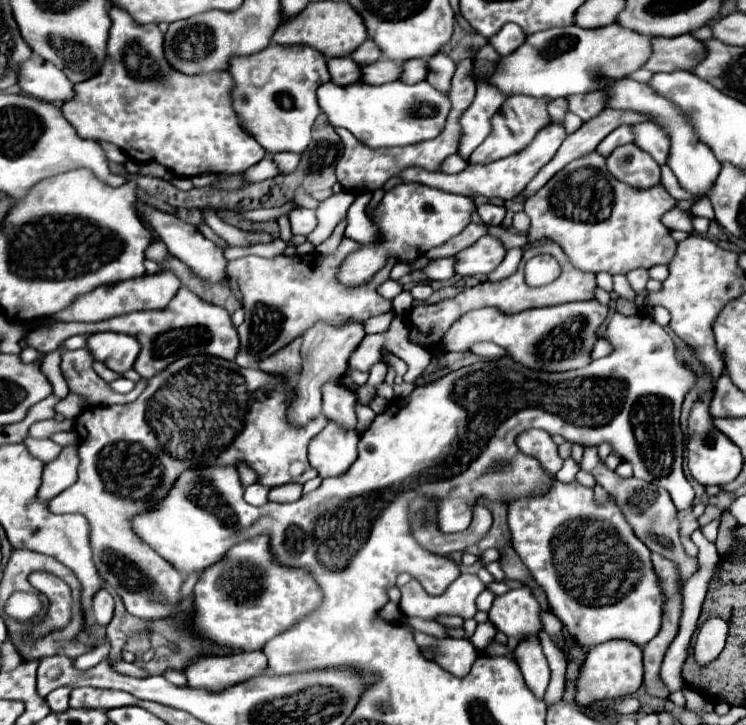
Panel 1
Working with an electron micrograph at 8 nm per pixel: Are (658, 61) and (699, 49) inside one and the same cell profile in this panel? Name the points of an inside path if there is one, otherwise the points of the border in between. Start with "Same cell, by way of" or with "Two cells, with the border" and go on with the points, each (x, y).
Same cell, by way of (678, 58)

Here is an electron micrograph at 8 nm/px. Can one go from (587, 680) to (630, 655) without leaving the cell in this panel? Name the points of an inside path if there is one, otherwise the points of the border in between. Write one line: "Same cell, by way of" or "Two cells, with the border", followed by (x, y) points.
Same cell, by way of (610, 662)

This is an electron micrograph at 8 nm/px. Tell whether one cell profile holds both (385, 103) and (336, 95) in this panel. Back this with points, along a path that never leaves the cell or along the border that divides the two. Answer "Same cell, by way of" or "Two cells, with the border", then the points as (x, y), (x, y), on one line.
Same cell, by way of (364, 100), (350, 101)

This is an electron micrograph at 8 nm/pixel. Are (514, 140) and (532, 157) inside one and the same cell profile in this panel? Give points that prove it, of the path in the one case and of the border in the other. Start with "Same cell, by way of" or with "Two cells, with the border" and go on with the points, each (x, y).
Two cells, with the border (468, 163), (488, 164), (507, 156), (520, 154), (527, 149), (528, 143), (531, 143), (535, 136), (551, 123)

